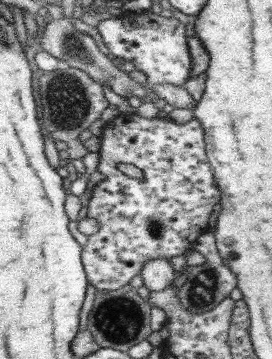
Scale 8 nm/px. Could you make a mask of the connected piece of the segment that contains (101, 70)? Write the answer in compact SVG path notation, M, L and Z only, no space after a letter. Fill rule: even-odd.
M62 17L58 20L52 20L45 27L44 31L39 32L38 40L40 47L46 53L50 53L56 59L62 59L62 63L70 68L80 69L92 77L97 83L105 84L112 92L117 93L124 98L138 97L149 100L152 97L159 97L168 102L174 108L190 110L196 106L195 100L189 95L184 86L173 85L172 83L160 83L159 85L146 84L141 85L130 77L129 73L121 71L110 59L110 55L100 52L96 41L86 32L80 32L70 22L70 18Z

